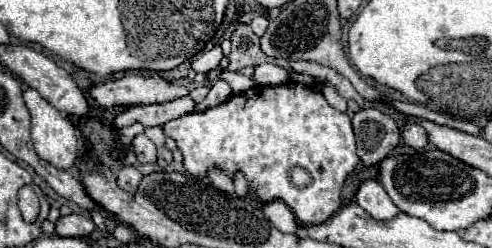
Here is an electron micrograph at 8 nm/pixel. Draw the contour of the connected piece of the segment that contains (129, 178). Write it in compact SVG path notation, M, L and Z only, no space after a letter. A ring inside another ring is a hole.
M124 166L118 172L118 186L126 192L134 192L142 180L142 174L134 166Z

